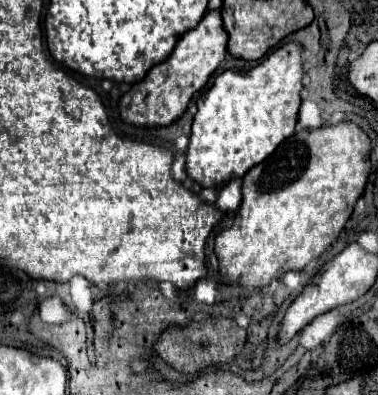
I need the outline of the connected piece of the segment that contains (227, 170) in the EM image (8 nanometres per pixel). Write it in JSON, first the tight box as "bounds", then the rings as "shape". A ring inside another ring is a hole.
{"bounds":[186,41,304,187],"shape":[[[290,41],[274,49],[248,73],[234,69],[216,77],[212,87],[198,99],[190,145],[186,151],[186,173],[202,187],[218,187],[244,177],[248,169],[262,163],[286,137],[294,133],[304,77],[302,45]]]}

